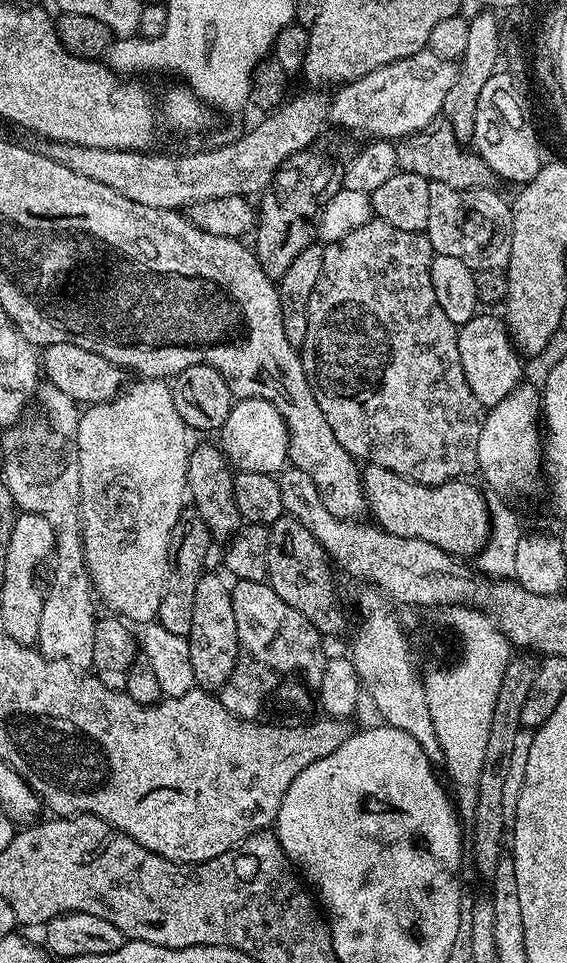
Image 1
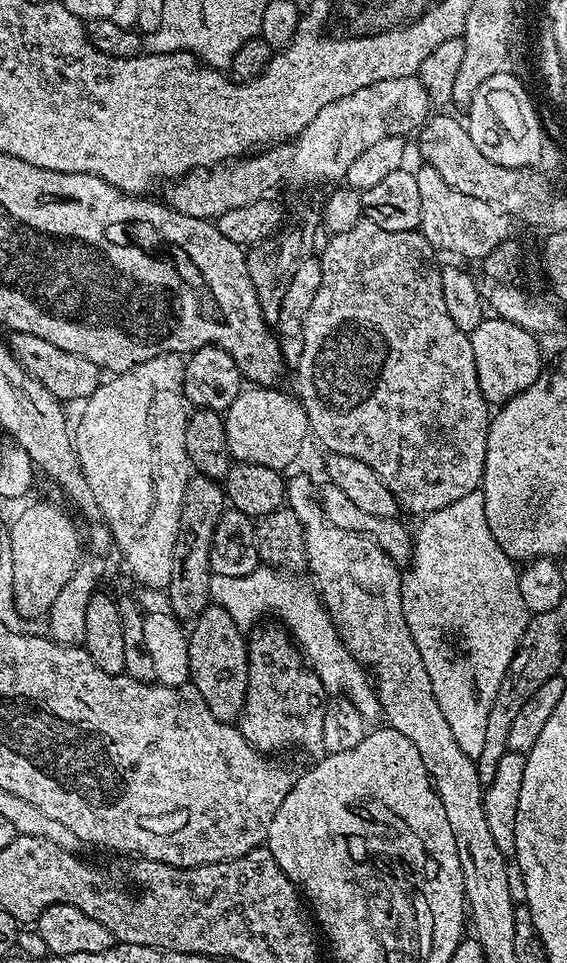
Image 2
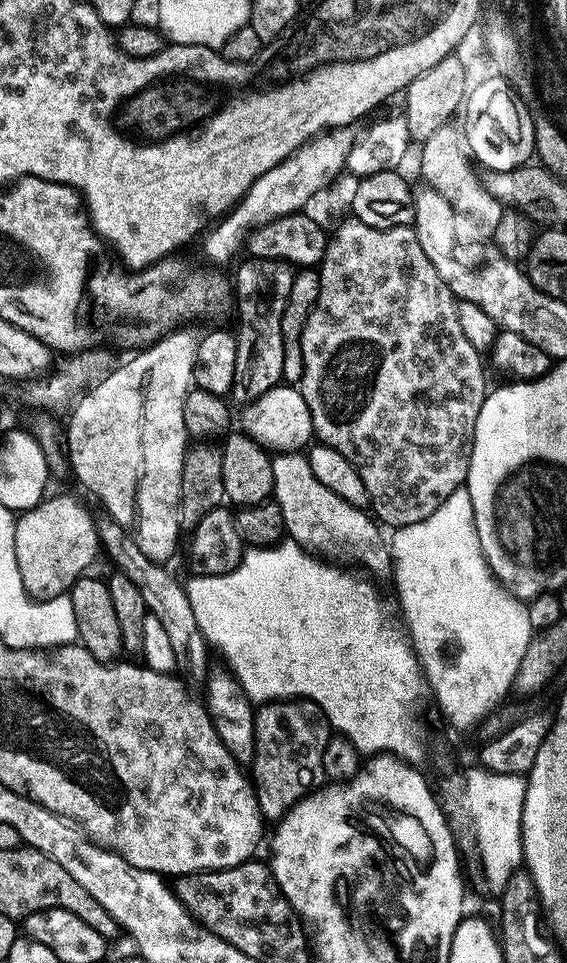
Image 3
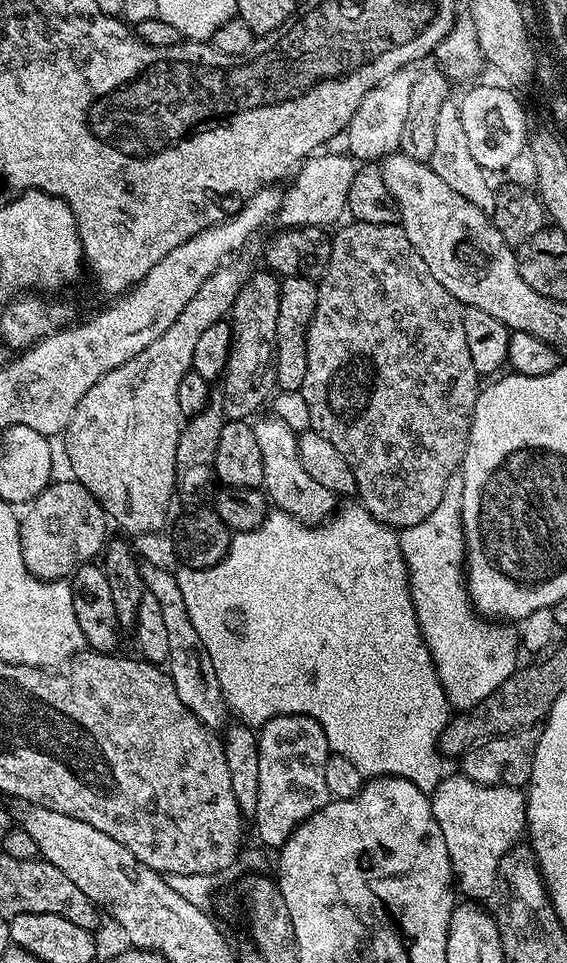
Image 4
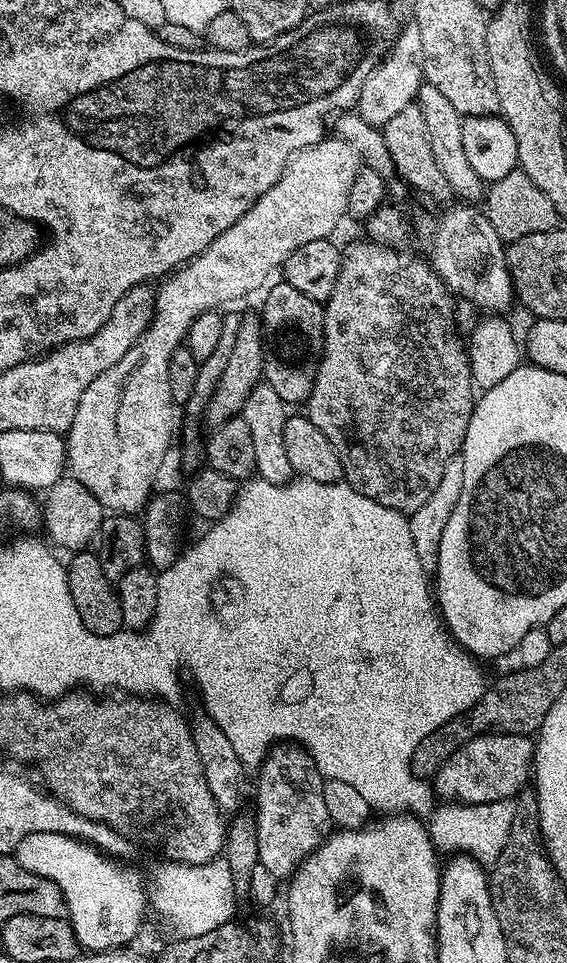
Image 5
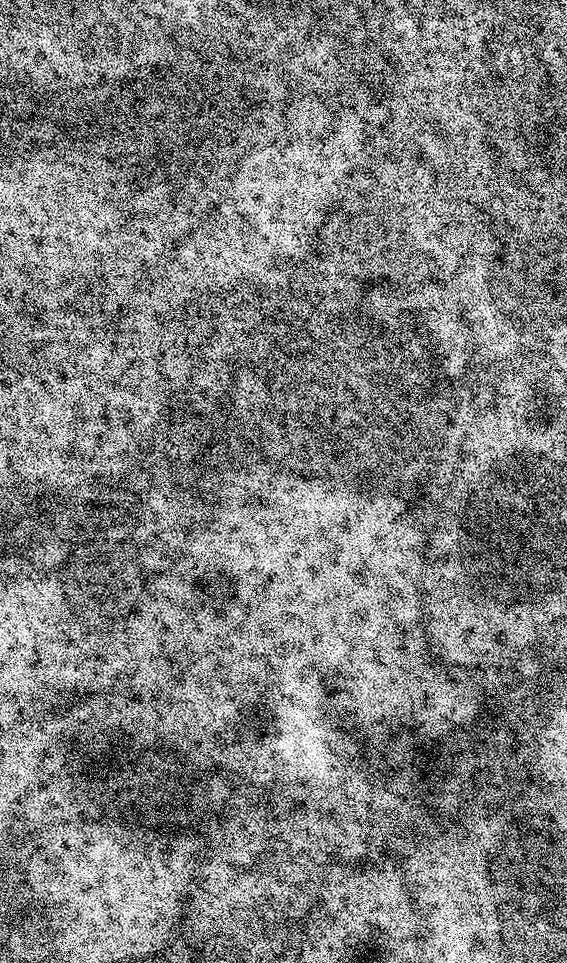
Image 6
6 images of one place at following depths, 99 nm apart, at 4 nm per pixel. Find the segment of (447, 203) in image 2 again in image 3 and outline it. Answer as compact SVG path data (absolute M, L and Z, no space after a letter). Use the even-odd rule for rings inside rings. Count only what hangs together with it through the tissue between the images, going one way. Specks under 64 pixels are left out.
M445 126L442 130L434 130L430 138L426 138L419 145L420 148L420 176L427 187L433 188L452 204L452 209L457 214L464 212L481 220L487 226L496 224L502 212L502 205L493 198L489 192L480 185L477 173L468 169L470 164L470 153L468 151L468 139L464 137L459 127Z

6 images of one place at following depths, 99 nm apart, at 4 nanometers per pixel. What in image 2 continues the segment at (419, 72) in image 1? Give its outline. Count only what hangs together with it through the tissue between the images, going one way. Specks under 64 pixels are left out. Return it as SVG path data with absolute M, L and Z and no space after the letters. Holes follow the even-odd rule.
M416 76L406 78L386 78L382 82L374 82L346 98L338 98L338 102L330 102L330 106L322 106L314 122L310 122L300 131L298 139L292 149L291 179L300 184L328 184L340 182L347 177L350 166L364 153L367 148L374 146L374 142L382 142L382 138L391 136L407 137L408 132L415 133L424 127L425 120L429 119L430 101L428 91Z

